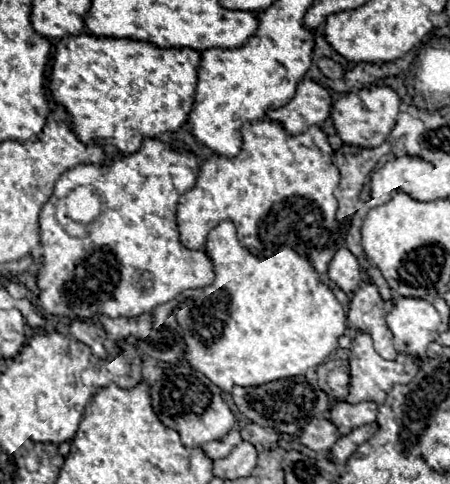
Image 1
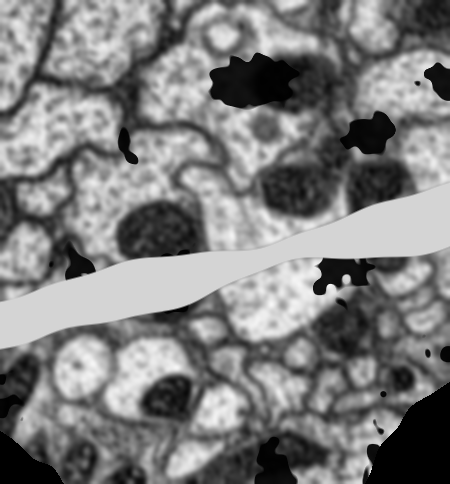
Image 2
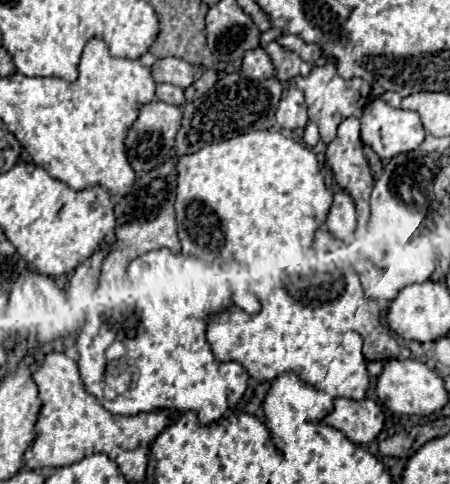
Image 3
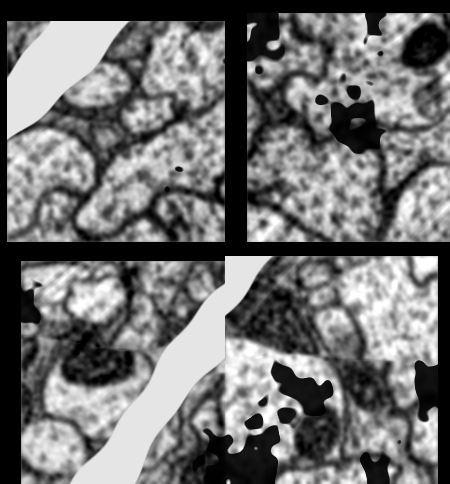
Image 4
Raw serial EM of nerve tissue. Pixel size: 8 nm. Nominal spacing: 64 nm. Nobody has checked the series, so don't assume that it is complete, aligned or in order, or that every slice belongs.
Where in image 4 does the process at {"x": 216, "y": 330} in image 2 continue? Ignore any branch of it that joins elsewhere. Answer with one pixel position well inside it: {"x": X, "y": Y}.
{"x": 205, "y": 420}

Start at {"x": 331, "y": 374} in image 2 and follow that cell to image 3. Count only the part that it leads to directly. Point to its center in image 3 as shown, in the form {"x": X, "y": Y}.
{"x": 287, "y": 65}

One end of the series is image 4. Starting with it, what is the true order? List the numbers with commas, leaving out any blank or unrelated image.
4, 3, 1, 2

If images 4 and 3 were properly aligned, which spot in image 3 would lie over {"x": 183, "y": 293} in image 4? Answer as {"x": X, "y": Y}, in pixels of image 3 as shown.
{"x": 309, "y": 120}

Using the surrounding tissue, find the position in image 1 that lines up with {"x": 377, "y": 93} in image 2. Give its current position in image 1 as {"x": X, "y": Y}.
{"x": 63, "y": 365}

